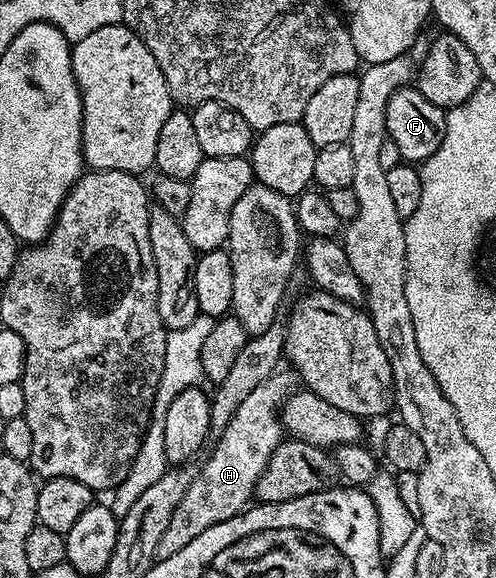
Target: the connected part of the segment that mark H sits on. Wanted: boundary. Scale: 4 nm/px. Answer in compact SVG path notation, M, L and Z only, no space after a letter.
M276 371L240 407L236 407L236 415L232 415L232 423L217 434L214 450L206 462L201 462L198 477L188 487L184 499L180 499L180 507L176 507L176 515L168 522L168 531L160 538L158 557L176 555L180 547L188 547L196 535L208 531L216 523L224 523L224 519L232 519L251 504L254 488L264 475L264 469L274 448L284 440L284 430L280 410L282 402L290 396L296 385L293 372Z

